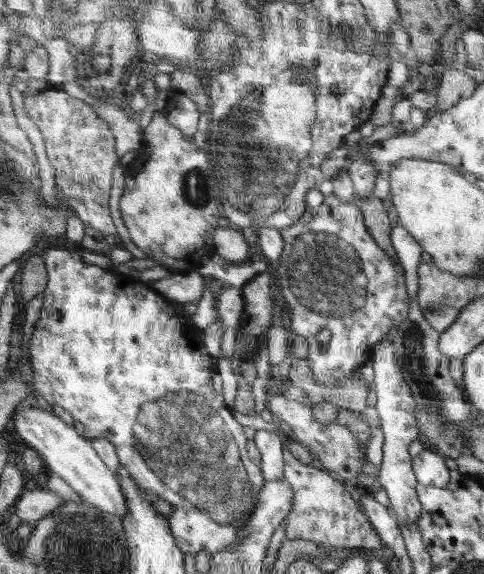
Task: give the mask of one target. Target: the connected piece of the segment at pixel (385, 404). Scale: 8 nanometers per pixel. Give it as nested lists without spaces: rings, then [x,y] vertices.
[[[392,339],[389,342],[379,344],[372,352],[371,363],[374,369],[373,389],[377,395],[375,409],[381,423],[384,435],[383,459],[381,469],[377,477],[379,488],[385,489],[389,498],[388,509],[393,513],[398,525],[411,525],[417,523],[422,515],[422,505],[419,505],[418,493],[415,493],[414,467],[411,467],[411,455],[407,453],[409,441],[415,441],[420,437],[415,421],[416,403],[409,384],[403,379],[401,368],[394,358]]]

